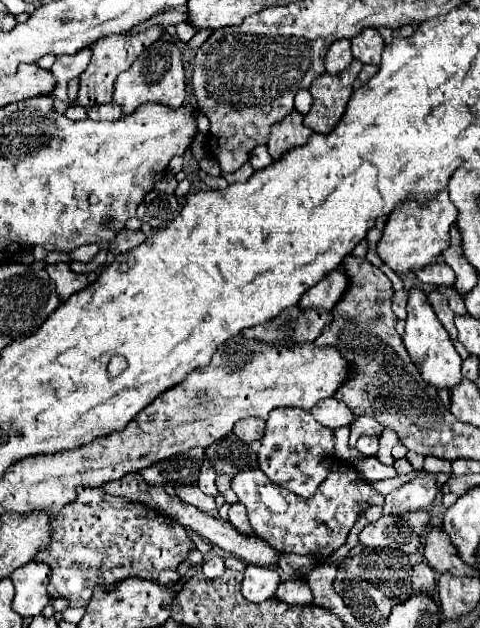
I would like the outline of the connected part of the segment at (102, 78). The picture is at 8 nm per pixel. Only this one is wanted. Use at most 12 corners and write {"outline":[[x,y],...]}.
{"outline":[[149,27],[93,43],[79,105],[109,103],[121,71],[165,33]]}

